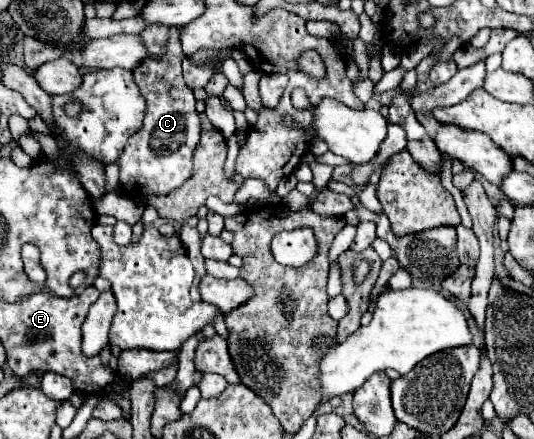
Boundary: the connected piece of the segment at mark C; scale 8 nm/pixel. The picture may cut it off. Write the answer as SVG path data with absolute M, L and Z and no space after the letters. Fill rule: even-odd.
M171 28L165 58L147 58L133 70L135 82L147 102L143 126L127 140L123 154L117 158L121 188L129 196L147 202L149 196L169 194L193 176L193 152L201 138L199 114L195 110L193 90L187 88L181 76L181 40L177 28Z

